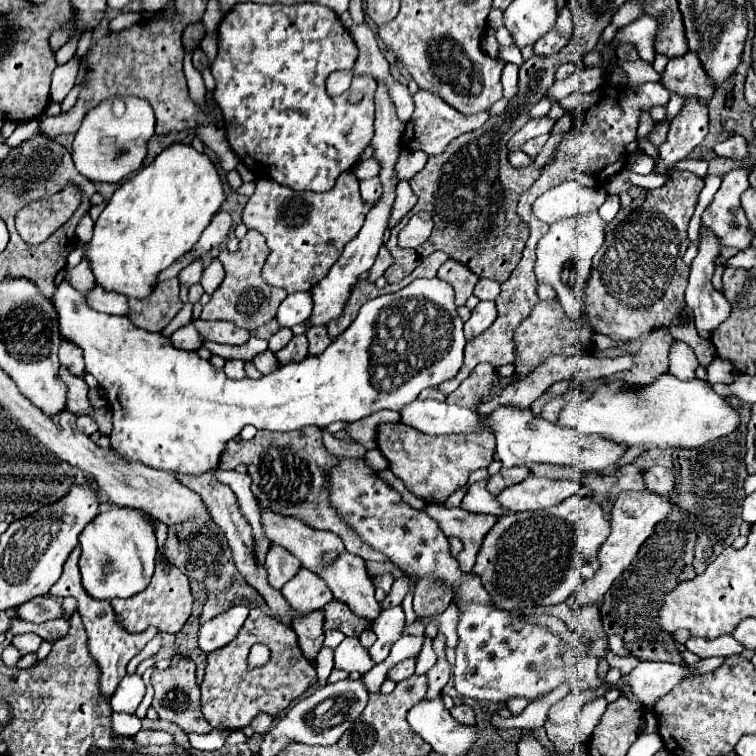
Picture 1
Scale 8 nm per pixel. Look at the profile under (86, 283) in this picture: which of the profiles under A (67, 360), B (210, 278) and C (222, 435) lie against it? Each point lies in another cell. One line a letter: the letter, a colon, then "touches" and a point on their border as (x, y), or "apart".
A: apart
B: apart
C: touches (74, 288)

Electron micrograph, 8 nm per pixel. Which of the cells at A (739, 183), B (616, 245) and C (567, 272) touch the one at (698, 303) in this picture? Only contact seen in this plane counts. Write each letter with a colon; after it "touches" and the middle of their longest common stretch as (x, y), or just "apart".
A: touches (713, 235)
B: touches (686, 285)
C: apart

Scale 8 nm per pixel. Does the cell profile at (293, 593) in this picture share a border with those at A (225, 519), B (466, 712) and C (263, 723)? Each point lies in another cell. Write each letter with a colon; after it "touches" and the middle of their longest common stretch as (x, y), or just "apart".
A: touches (287, 602)
B: apart
C: apart

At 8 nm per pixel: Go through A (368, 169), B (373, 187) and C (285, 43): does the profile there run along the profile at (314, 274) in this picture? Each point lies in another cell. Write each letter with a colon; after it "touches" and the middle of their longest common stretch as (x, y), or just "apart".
A: touches (355, 175)
B: touches (361, 196)
C: touches (305, 190)

